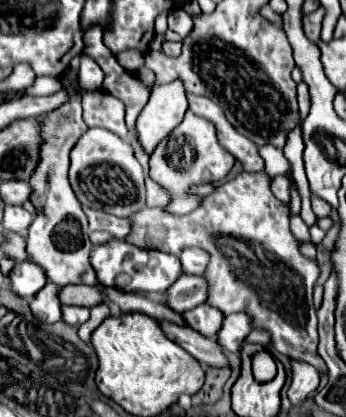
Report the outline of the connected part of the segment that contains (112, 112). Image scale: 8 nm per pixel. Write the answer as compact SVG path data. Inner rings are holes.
M104 90L85 92L82 96L83 119L87 127L103 127L121 139L127 137L129 129L125 125L125 107L115 96Z

